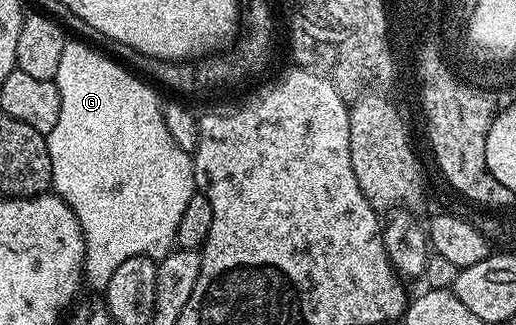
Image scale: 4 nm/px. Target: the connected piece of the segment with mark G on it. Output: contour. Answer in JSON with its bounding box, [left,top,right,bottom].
[47,41,198,292]

